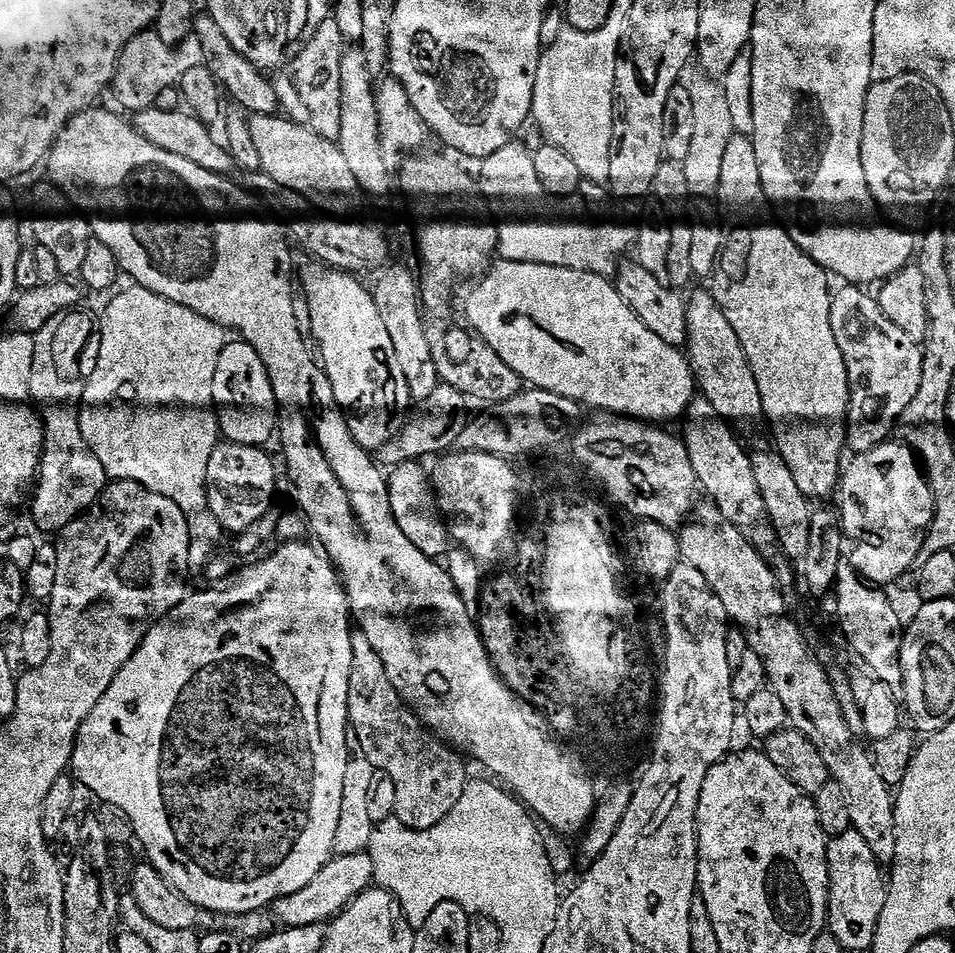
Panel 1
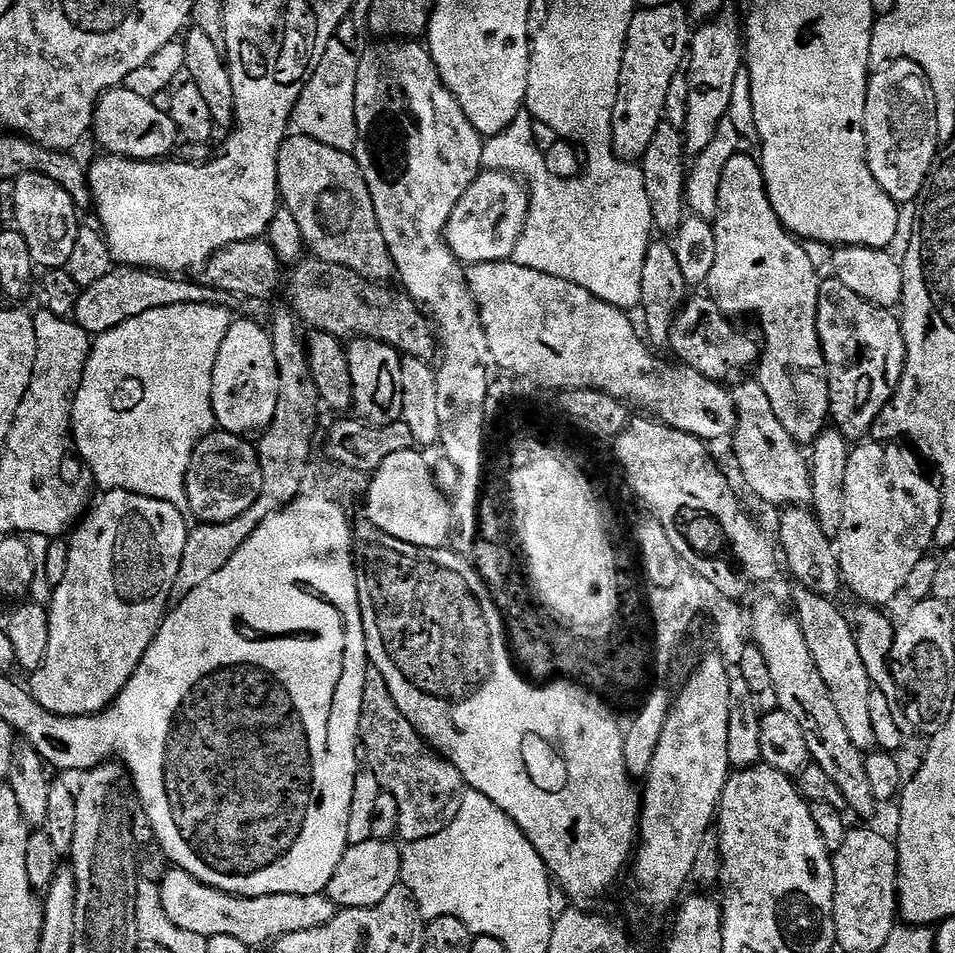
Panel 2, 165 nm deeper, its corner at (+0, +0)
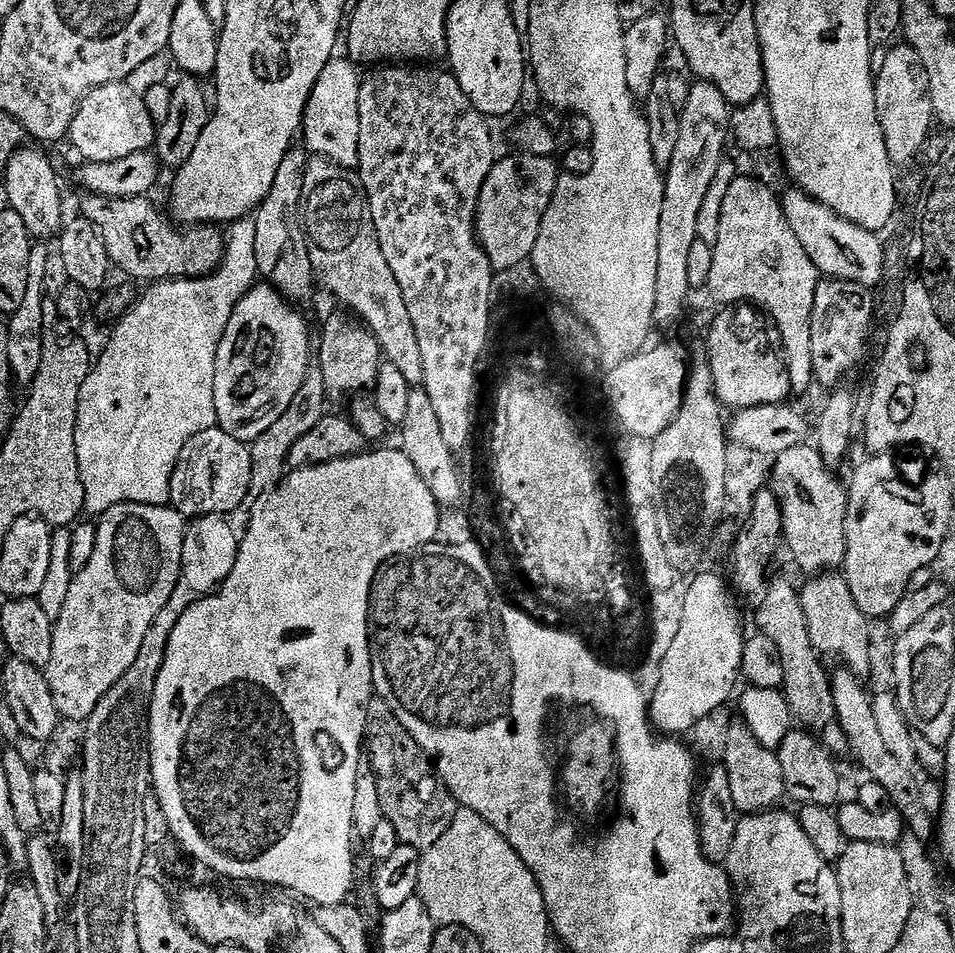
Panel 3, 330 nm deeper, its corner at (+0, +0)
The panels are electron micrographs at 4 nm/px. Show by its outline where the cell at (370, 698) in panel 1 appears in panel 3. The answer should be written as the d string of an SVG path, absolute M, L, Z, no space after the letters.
M374 698L368 703L364 727L366 756L372 762L372 773L378 782L378 798L382 801L385 820L394 824L400 844L427 850L450 830L456 816L457 802L449 794L447 786L440 781L428 755L414 742L414 738L398 722L394 710L386 702Z

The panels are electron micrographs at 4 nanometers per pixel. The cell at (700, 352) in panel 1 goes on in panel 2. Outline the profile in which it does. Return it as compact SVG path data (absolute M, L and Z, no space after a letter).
M741 379L737 388L731 389L736 407L736 431L731 441L732 448L736 451L736 464L748 483L748 488L760 500L773 504L776 510L783 510L789 506L808 506L812 502L812 470L809 457L805 449L797 444L790 434L786 434L786 426L774 418L774 409L770 406L770 398L766 398L766 390L762 390L759 379Z

